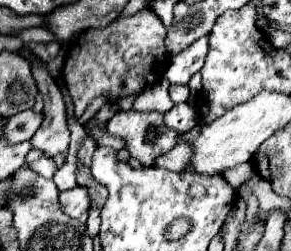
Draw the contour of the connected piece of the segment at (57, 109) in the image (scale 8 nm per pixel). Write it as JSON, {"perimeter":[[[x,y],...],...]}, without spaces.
{"perimeter":[[[31,63],[33,77],[37,81],[39,93],[43,95],[43,123],[37,133],[31,137],[35,149],[41,149],[45,155],[67,155],[69,147],[69,129],[67,129],[66,107],[59,85],[49,75],[41,63]]]}

